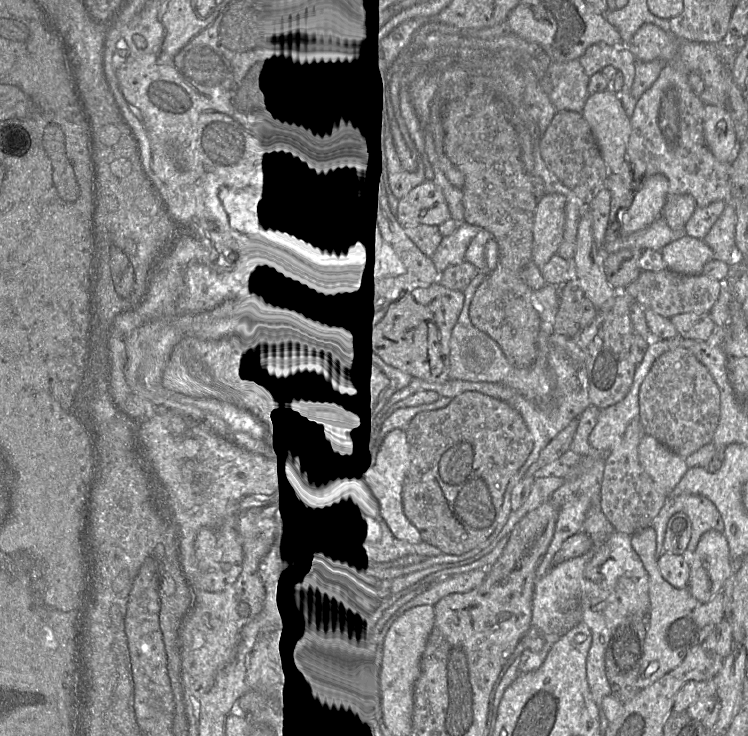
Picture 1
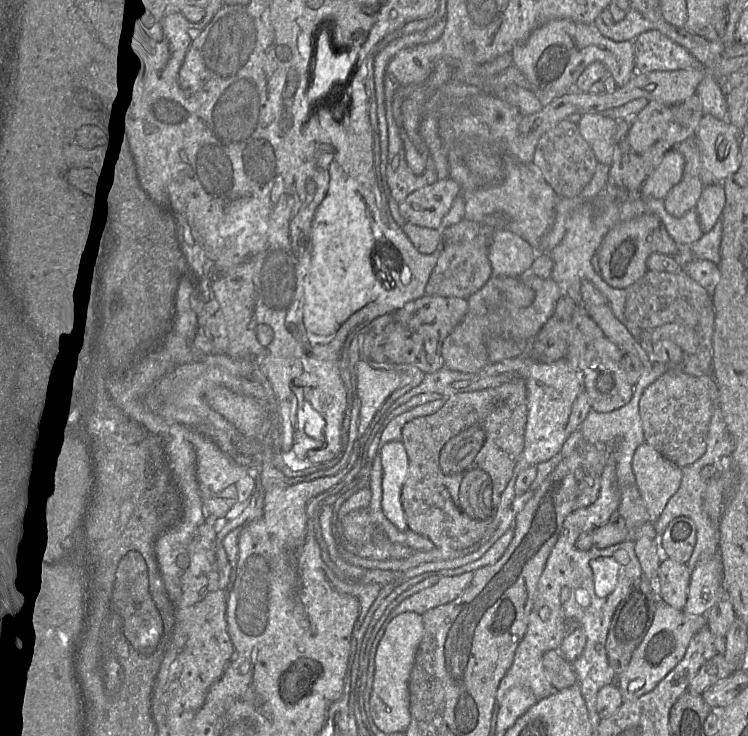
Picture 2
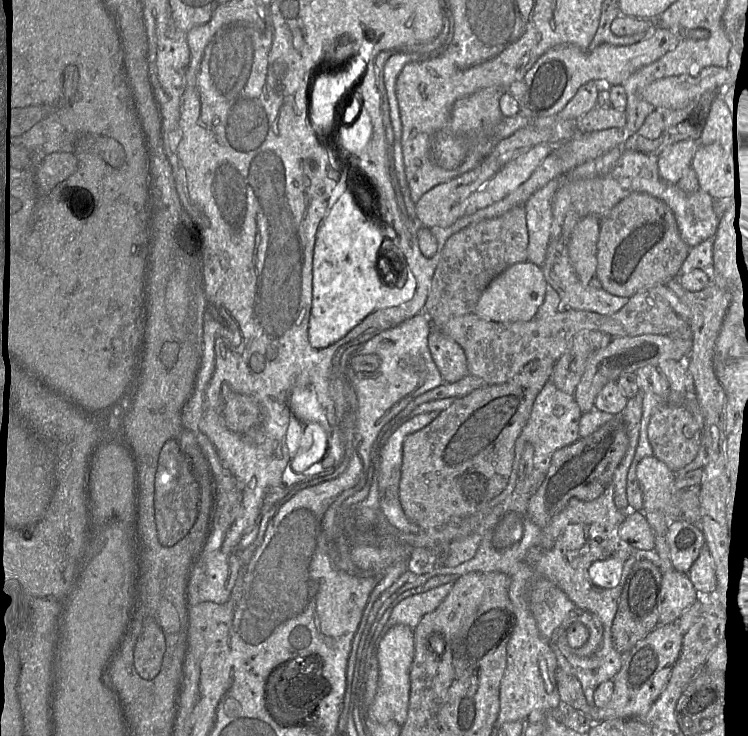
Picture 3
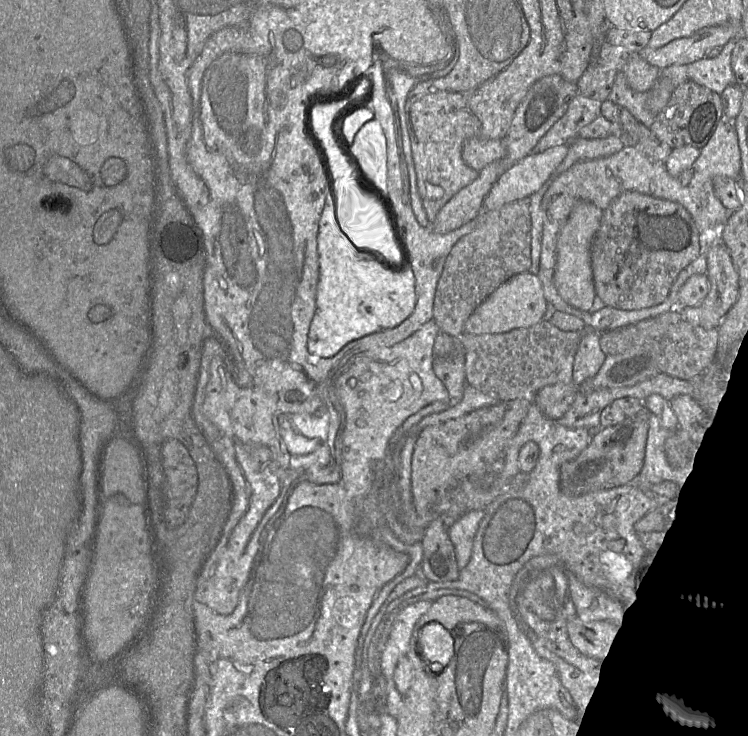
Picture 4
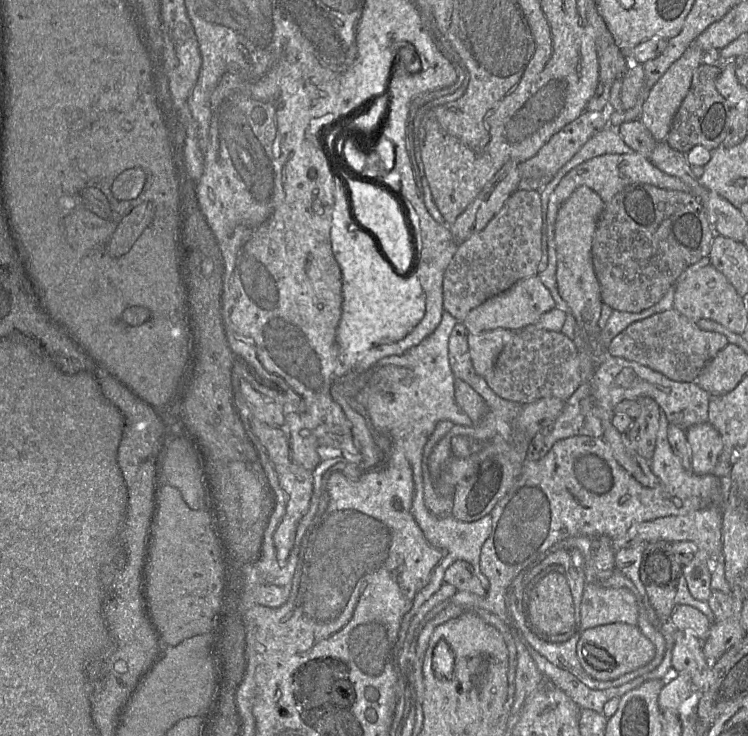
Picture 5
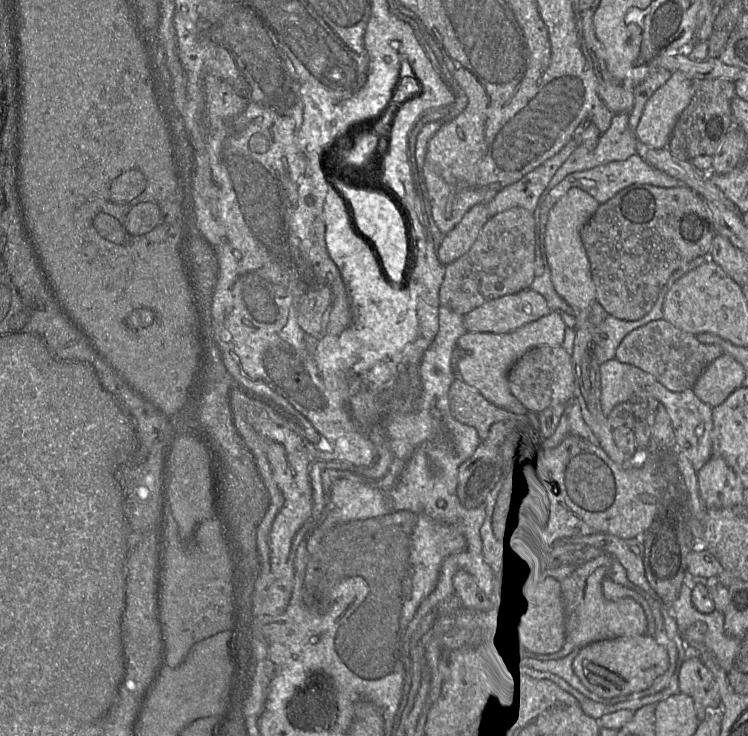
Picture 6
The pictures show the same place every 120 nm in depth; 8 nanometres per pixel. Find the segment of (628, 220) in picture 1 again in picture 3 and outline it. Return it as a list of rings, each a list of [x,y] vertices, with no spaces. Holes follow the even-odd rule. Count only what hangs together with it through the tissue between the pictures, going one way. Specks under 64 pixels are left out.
[[[679,141],[668,147],[657,157],[658,171],[661,179],[677,185],[685,171],[691,167],[698,142]]]

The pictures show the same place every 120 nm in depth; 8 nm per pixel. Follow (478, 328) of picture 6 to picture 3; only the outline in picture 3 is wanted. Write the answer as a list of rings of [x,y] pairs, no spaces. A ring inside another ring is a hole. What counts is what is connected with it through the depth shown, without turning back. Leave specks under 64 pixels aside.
[[[530,261],[516,263],[504,270],[487,286],[472,312],[495,322],[531,321],[544,302],[546,288],[541,266]]]

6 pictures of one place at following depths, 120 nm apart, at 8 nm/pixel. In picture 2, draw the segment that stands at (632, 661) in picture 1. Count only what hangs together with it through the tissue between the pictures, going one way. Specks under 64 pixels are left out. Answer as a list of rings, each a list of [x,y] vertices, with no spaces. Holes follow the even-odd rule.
[[[645,576],[640,577],[630,587],[627,595],[619,603],[612,617],[606,640],[606,653],[609,666],[615,677],[627,668],[632,653],[644,639],[650,628],[658,605],[659,595],[656,594]]]

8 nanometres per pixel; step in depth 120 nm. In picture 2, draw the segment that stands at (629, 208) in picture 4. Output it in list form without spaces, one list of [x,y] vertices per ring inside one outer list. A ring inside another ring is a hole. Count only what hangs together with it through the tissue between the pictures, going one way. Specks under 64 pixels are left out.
[[[643,213],[625,221],[618,221],[604,236],[597,257],[602,279],[611,287],[627,290],[641,279],[647,269],[647,259],[653,253],[676,257],[680,246],[667,232],[661,219],[652,213]]]

